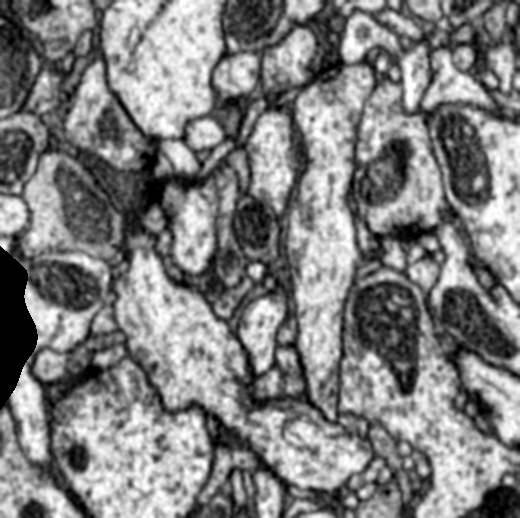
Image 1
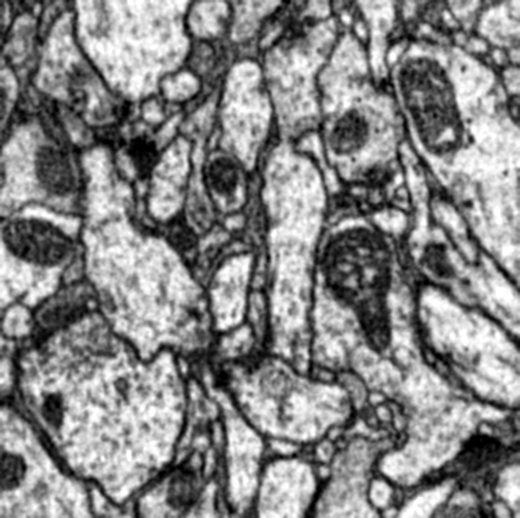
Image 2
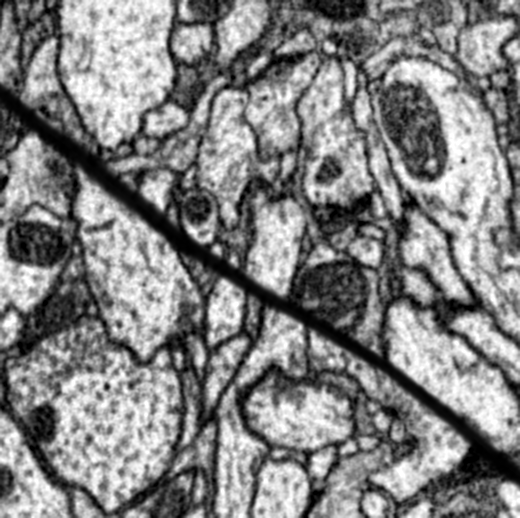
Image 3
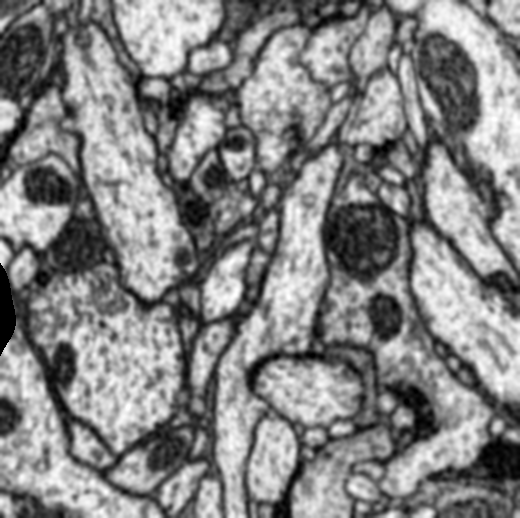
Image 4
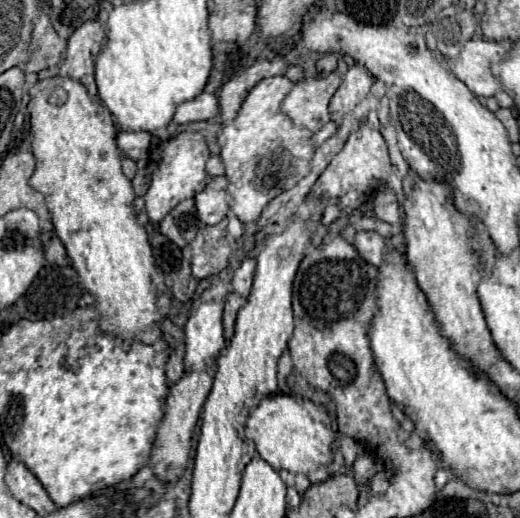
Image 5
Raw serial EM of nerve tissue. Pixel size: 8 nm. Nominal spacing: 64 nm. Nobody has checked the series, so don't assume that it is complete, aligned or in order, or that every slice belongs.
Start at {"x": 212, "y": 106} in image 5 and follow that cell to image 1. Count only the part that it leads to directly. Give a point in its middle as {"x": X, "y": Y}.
{"x": 202, "y": 134}

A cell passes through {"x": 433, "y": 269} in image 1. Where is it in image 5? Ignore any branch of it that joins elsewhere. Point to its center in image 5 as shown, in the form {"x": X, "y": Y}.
{"x": 371, "y": 246}

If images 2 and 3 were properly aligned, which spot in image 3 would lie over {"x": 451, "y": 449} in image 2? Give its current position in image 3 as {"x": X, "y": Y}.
{"x": 448, "y": 455}

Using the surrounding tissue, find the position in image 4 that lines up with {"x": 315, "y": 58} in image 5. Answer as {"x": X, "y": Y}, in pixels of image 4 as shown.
{"x": 335, "y": 6}

